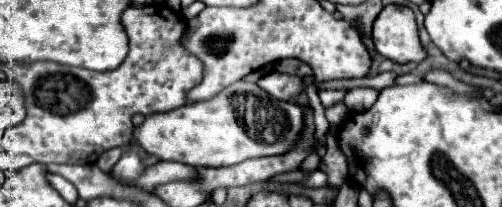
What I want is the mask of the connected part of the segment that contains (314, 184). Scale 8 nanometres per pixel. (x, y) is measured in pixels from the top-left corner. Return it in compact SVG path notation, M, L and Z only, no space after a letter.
M315 170L311 176L303 178L299 184L305 188L321 188L321 186L325 186L325 180L327 180L327 176L321 170Z

